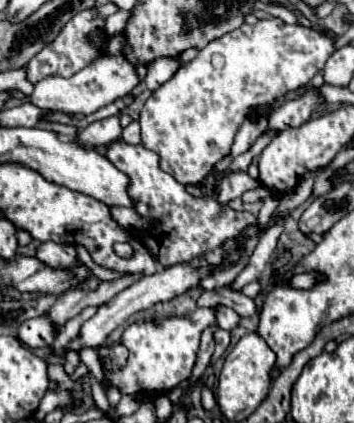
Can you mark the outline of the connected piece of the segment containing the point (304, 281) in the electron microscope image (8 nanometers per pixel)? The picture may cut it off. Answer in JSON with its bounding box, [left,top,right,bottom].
[292,273,320,289]

